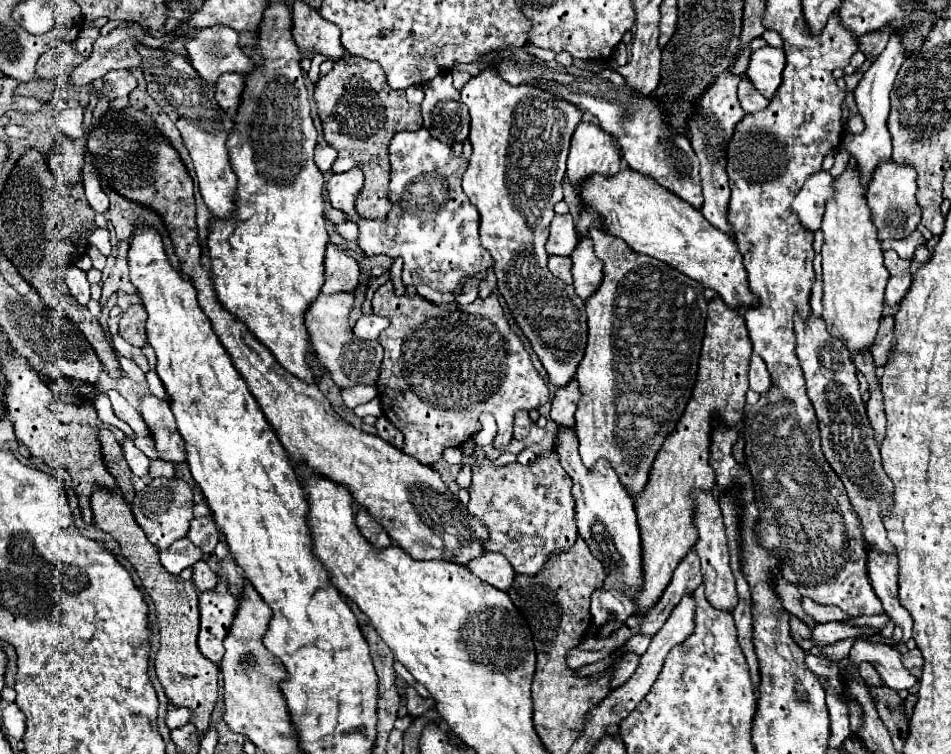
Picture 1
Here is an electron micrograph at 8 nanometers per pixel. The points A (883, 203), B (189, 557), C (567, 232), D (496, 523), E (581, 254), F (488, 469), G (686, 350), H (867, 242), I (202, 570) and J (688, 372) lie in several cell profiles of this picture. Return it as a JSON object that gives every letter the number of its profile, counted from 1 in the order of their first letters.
{"A":1,"B":2,"C":3,"D":4,"E":5,"F":4,"G":6,"H":7,"I":8,"J":6}

